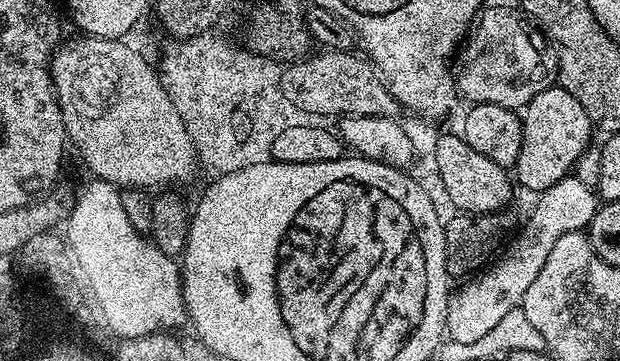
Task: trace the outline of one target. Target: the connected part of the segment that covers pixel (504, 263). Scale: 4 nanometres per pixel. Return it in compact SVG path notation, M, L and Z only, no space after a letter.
M569 176L537 195L530 216L501 252L449 295L445 333L455 344L482 338L507 311L519 307L562 234L583 231L593 220L598 200L593 189Z

